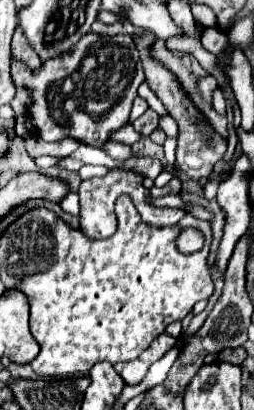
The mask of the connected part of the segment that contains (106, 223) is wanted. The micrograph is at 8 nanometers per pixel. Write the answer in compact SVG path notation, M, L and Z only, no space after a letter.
M109 169L109 173L105 177L99 177L99 179L87 179L87 181L81 181L81 187L79 187L79 199L81 199L81 211L79 211L79 229L83 231L83 235L87 235L89 239L107 239L115 233L117 229L117 217L115 217L115 211L113 211L113 205L115 205L115 199L125 193L131 197L136 209L138 210L143 221L145 223L151 223L155 227L173 227L179 223L179 219L185 215L185 211L179 211L179 209L167 209L167 207L151 207L147 203L147 197L149 197L149 191L143 187L143 177L141 175L135 175L131 171L121 171L121 169Z

